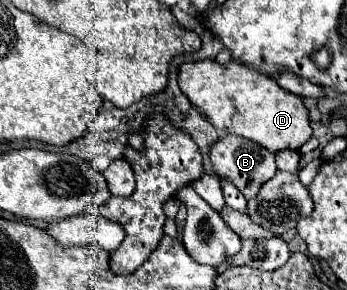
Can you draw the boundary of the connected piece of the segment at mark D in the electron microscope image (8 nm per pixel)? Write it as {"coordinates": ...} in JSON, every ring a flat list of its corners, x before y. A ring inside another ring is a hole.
{"coordinates":[[209,58,183,62,177,70,177,82,189,102,199,108,219,132,245,136,271,152,285,148,299,150,311,138,309,116,303,100,291,92,285,92,273,78,249,68,247,64,237,60,219,64]]}

